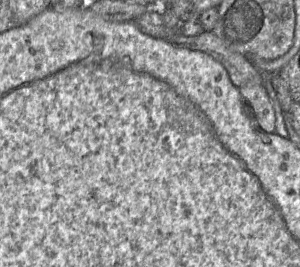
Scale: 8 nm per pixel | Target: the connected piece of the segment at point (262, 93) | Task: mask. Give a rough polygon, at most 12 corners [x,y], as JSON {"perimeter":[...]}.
{"perimeter":[[264,85],[239,91],[260,127],[275,133],[275,111]]}

